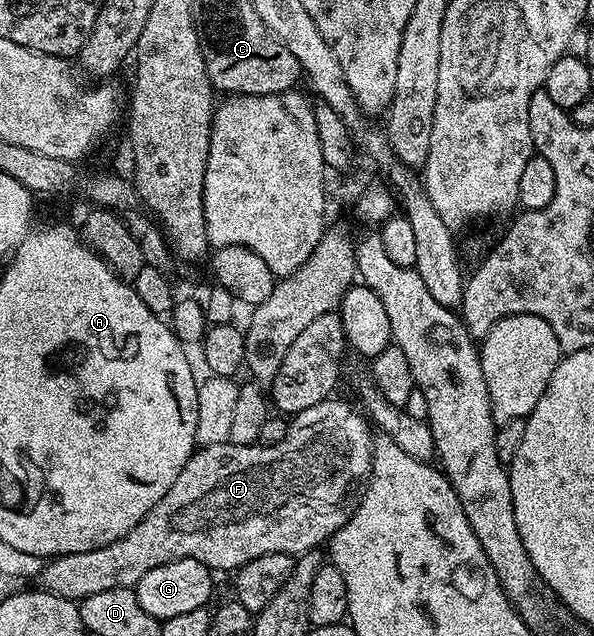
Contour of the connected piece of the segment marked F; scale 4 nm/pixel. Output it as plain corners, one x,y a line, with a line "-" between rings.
327,399
289,418
288,435
275,445
255,443
234,445
228,439
195,448
184,463
184,471
176,475
176,483
168,487
168,495
120,539
96,551
69,553
47,560
36,578
37,584
52,595
81,603
88,595
113,589
134,589
148,571
176,559
196,559
211,571
237,571
244,563
260,559
260,555
309,553
318,544
329,542
348,516
346,496
353,481
361,482
369,474
372,433
366,430
363,414
342,401

